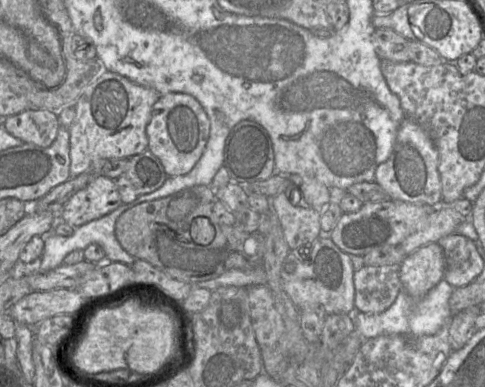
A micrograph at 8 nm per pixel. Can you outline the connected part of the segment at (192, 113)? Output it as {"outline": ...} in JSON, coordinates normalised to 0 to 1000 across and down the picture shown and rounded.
{"outline":[[[381,240],[330,248],[301,328],[305,388],[332,419],[346,457],[390,447],[414,408],[433,346],[433,310],[404,253]]]}

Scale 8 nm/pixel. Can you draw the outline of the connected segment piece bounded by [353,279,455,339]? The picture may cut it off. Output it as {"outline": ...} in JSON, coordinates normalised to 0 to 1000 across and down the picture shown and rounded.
{"outline":[[[915,721],[891,744],[870,773],[849,773],[833,749],[825,749],[812,783],[784,811],[757,811],[730,801],[732,850],[748,876],[765,876],[786,866],[885,868],[901,863],[924,845],[934,822],[926,773],[936,752]]]}

